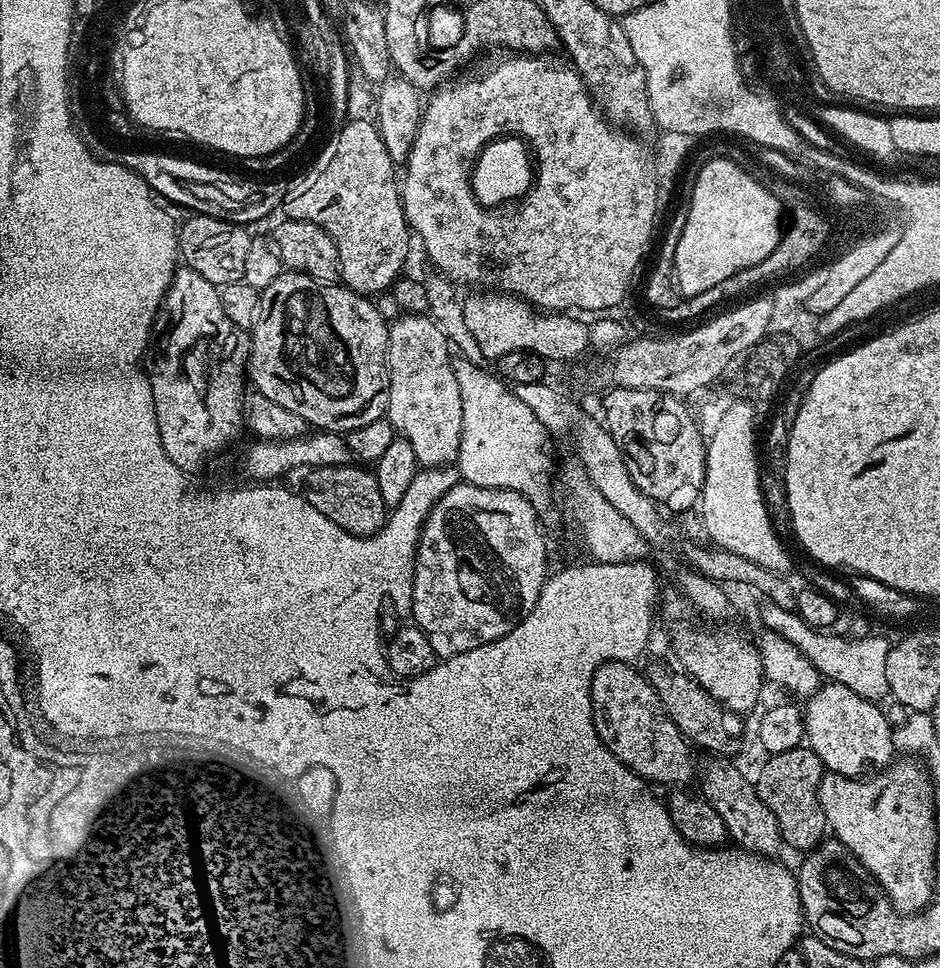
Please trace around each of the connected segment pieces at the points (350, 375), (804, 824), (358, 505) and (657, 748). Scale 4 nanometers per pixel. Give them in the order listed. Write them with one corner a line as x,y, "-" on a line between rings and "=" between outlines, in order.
285,270
262,290
260,316
250,329
252,354
247,371
250,384
270,402
278,402
298,414
313,429
347,434
366,422
381,419
388,411
389,321
372,305
369,297
351,292
343,283
320,284
304,272
=
807,746
773,752
767,759
760,773
754,776
754,783
756,793
766,806
770,806
770,814
774,814
778,822
781,841
787,847
789,844
803,850
815,848
826,836
824,811
820,809
820,783
826,771
824,763
=
335,464
311,469
304,480
302,494
321,514
326,514
334,526
342,526
355,536
374,536
384,527
390,508
384,504
381,491
378,488
375,471
368,472
364,466
351,464
=
623,660
603,663
591,679
591,712
596,735
632,772
654,783
686,786
696,774
689,741
670,719
647,677

